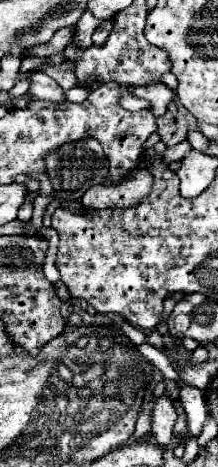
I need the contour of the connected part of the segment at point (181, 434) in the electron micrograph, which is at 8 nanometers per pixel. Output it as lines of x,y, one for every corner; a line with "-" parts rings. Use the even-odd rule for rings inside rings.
173,400
173,406
177,410
177,422
175,422
175,428
173,428
173,434
177,440
183,440
187,436
187,414
181,406
181,400

